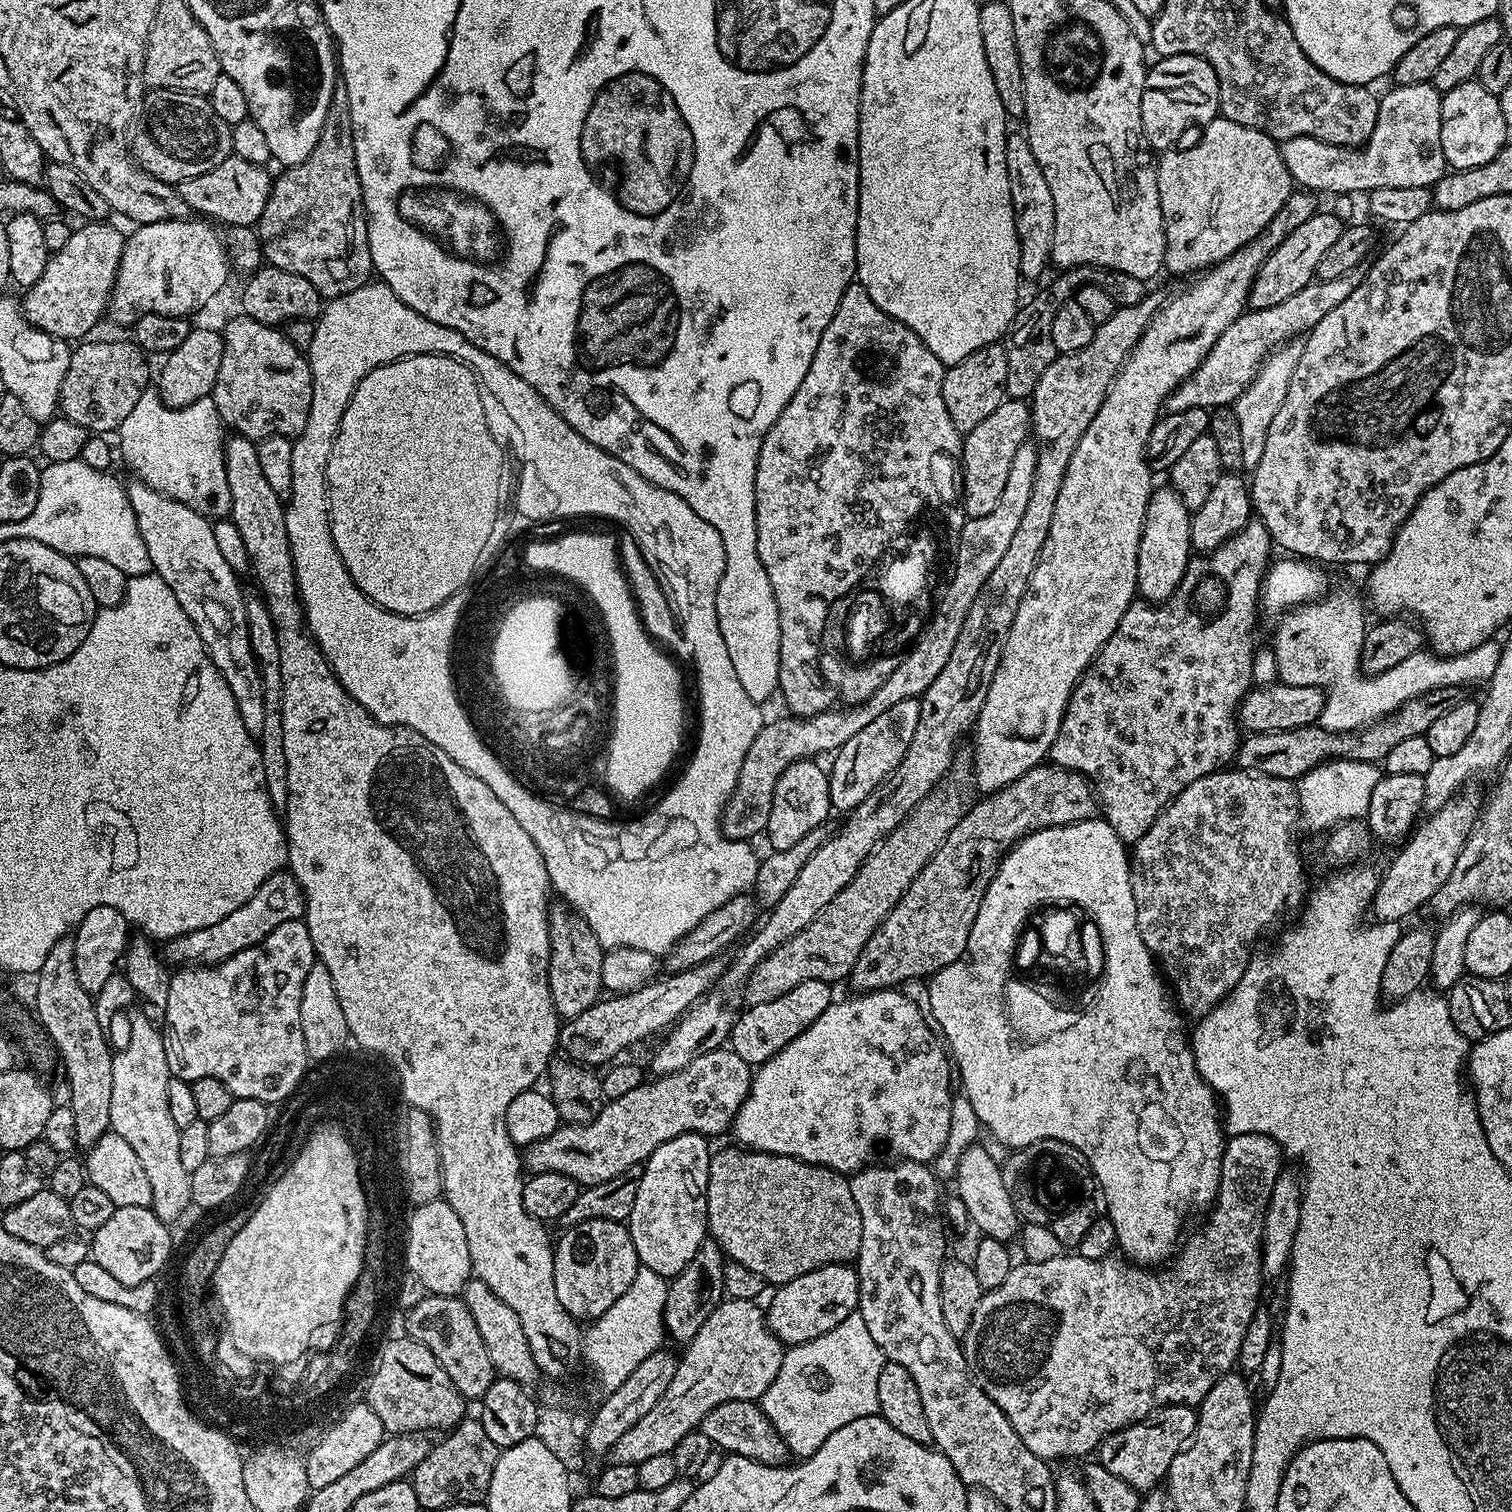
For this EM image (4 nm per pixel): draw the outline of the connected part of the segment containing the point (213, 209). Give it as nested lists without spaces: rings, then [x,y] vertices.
[[[231,155],[214,166],[214,170],[206,170],[206,174],[183,180],[178,191],[197,217],[207,218],[217,225],[252,228],[259,225],[262,210],[266,210],[266,202],[270,198],[273,177],[268,176],[268,170],[254,162],[246,162],[246,158]]]

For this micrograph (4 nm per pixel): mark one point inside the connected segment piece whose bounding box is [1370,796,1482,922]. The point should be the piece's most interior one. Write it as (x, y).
(1417, 873)

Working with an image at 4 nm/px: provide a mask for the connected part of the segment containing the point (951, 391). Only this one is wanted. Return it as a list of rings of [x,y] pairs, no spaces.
[[[1000,342],[982,346],[982,350],[974,350],[974,354],[966,354],[962,362],[951,365],[945,371],[942,378],[942,399],[945,400],[946,410],[950,413],[950,422],[954,422],[961,434],[974,430],[978,422],[998,410],[1000,403],[1008,396],[1007,373],[1006,350]]]

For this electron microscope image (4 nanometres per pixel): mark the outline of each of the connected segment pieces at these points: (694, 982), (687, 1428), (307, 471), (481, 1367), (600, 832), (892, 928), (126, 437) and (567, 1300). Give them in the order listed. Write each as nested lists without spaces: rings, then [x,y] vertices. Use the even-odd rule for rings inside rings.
[[[719,955],[685,972],[661,975],[634,992],[601,998],[597,1004],[590,1006],[590,1010],[584,1010],[582,1014],[578,1014],[578,1018],[561,1027],[559,1051],[575,1064],[583,1064],[593,1070],[599,1069],[599,1064],[611,1065],[619,1057],[616,1056],[619,1052],[634,1047],[639,1040],[644,1040],[655,1032],[663,1033],[671,1029],[693,1004],[697,1004],[716,986],[726,969],[728,960]]]
[[[721,1300],[710,1318],[702,1322],[702,1330],[698,1330],[683,1349],[684,1357],[679,1357],[674,1379],[666,1386],[662,1398],[614,1442],[610,1450],[611,1463],[637,1465],[654,1455],[672,1452],[686,1434],[699,1429],[702,1418],[706,1418],[714,1406],[735,1400],[759,1401],[778,1375],[785,1351],[785,1345],[769,1330],[765,1309],[757,1301]]]
[[[374,284],[350,290],[350,294],[331,297],[330,302],[323,305],[322,318],[315,321],[316,343],[306,350],[308,364],[314,369],[314,399],[304,433],[295,437],[292,445],[292,493],[286,498],[284,510],[306,628],[320,645],[324,659],[331,664],[332,673],[342,682],[356,680],[357,686],[364,688],[362,703],[375,720],[399,728],[409,728],[422,738],[434,742],[434,746],[438,746],[438,750],[446,750],[446,754],[450,754],[450,758],[454,758],[462,770],[474,774],[474,778],[482,778],[482,782],[494,790],[494,795],[502,801],[506,810],[518,810],[520,796],[528,796],[529,793],[524,792],[520,784],[513,783],[508,772],[484,751],[481,740],[473,735],[472,728],[468,728],[464,716],[460,716],[460,708],[456,708],[456,696],[452,696],[452,684],[448,684],[448,636],[452,636],[456,612],[460,612],[460,600],[452,596],[452,604],[442,602],[442,606],[421,616],[394,614],[358,590],[334,546],[328,517],[326,462],[330,462],[332,439],[338,434],[340,416],[346,414],[348,399],[354,394],[356,384],[363,376],[370,374],[372,368],[400,360],[403,353],[444,352],[440,348],[440,332],[443,327],[438,326],[438,322],[430,322],[430,318],[422,318],[420,312],[410,310],[410,306],[406,306],[406,302],[402,302],[388,284]]]
[[[427,1294],[413,1308],[407,1309],[402,1325],[411,1339],[422,1342],[422,1346],[426,1346],[426,1350],[430,1350],[430,1354],[438,1358],[442,1370],[450,1374],[450,1382],[458,1386],[465,1401],[479,1401],[498,1379],[490,1354],[486,1352],[486,1342],[482,1342],[482,1334],[478,1332],[478,1326],[474,1324],[470,1310],[460,1296]]]
[[[572,436],[572,484],[576,484],[576,480],[584,480],[584,500],[580,500],[580,492],[576,492],[576,500],[572,500],[572,512],[608,512],[608,516],[626,521],[632,531],[640,536],[644,552],[648,552],[649,560],[668,583],[667,593],[671,595],[671,601],[683,621],[680,635],[683,647],[696,659],[696,664],[700,664],[698,688],[705,703],[704,740],[700,740],[696,764],[688,768],[688,776],[680,780],[680,788],[668,796],[660,812],[651,816],[649,821],[620,828],[612,827],[610,821],[595,824],[593,821],[584,821],[580,816],[564,818],[564,814],[556,814],[556,820],[550,816],[534,834],[530,834],[530,838],[534,838],[534,848],[546,862],[546,874],[555,895],[557,892],[564,899],[561,901],[587,922],[605,950],[633,948],[660,958],[683,936],[690,934],[690,930],[694,930],[694,926],[698,926],[706,914],[718,910],[718,906],[730,898],[747,893],[755,885],[761,857],[752,853],[753,845],[749,841],[728,839],[720,829],[720,816],[738,782],[742,758],[746,758],[750,742],[758,738],[758,730],[766,723],[766,716],[760,713],[761,705],[752,701],[748,688],[742,686],[740,672],[734,670],[730,663],[730,653],[722,639],[722,630],[718,630],[716,595],[728,557],[718,530],[714,530],[706,518],[698,518],[698,514],[694,514],[694,510],[690,510],[690,506],[686,506],[678,494],[651,484],[642,478],[642,474],[626,466],[626,462],[603,452],[581,436]]]
[[[1045,762],[1036,768],[1026,770],[1022,778],[1010,782],[1005,788],[991,793],[987,798],[971,805],[964,817],[950,830],[950,834],[938,846],[938,850],[922,866],[918,878],[910,882],[910,886],[902,894],[900,901],[886,914],[880,928],[862,946],[862,954],[858,954],[858,962],[854,962],[852,972],[846,977],[852,983],[851,991],[881,992],[883,988],[895,989],[904,985],[907,980],[924,980],[948,968],[953,962],[961,959],[968,951],[970,930],[974,926],[974,918],[978,918],[978,910],[982,906],[982,898],[988,894],[990,882],[996,879],[996,870],[1000,867],[1004,855],[1019,840],[1025,840],[1038,830],[1051,830],[1070,826],[1078,822],[1095,820],[1101,815],[1100,802],[1096,799],[1092,783],[1080,772],[1069,768],[1059,768],[1057,764]]]
[[[149,390],[138,398],[134,410],[126,414],[120,423],[118,452],[124,455],[128,468],[135,479],[141,480],[163,496],[182,502],[196,512],[209,518],[224,518],[230,513],[230,484],[226,482],[226,462],[224,461],[225,431],[220,423],[220,415],[214,406],[211,396],[198,398],[198,402],[190,402],[188,406],[171,408],[162,403],[155,391]]]
[[[587,1220],[573,1228],[564,1228],[561,1240],[554,1244],[554,1290],[558,1294],[558,1302],[577,1322],[591,1322],[599,1320],[600,1315],[622,1294],[626,1294],[626,1286],[634,1282],[634,1274],[641,1267],[638,1254],[634,1250],[634,1242],[630,1238],[627,1227],[618,1220]]]

